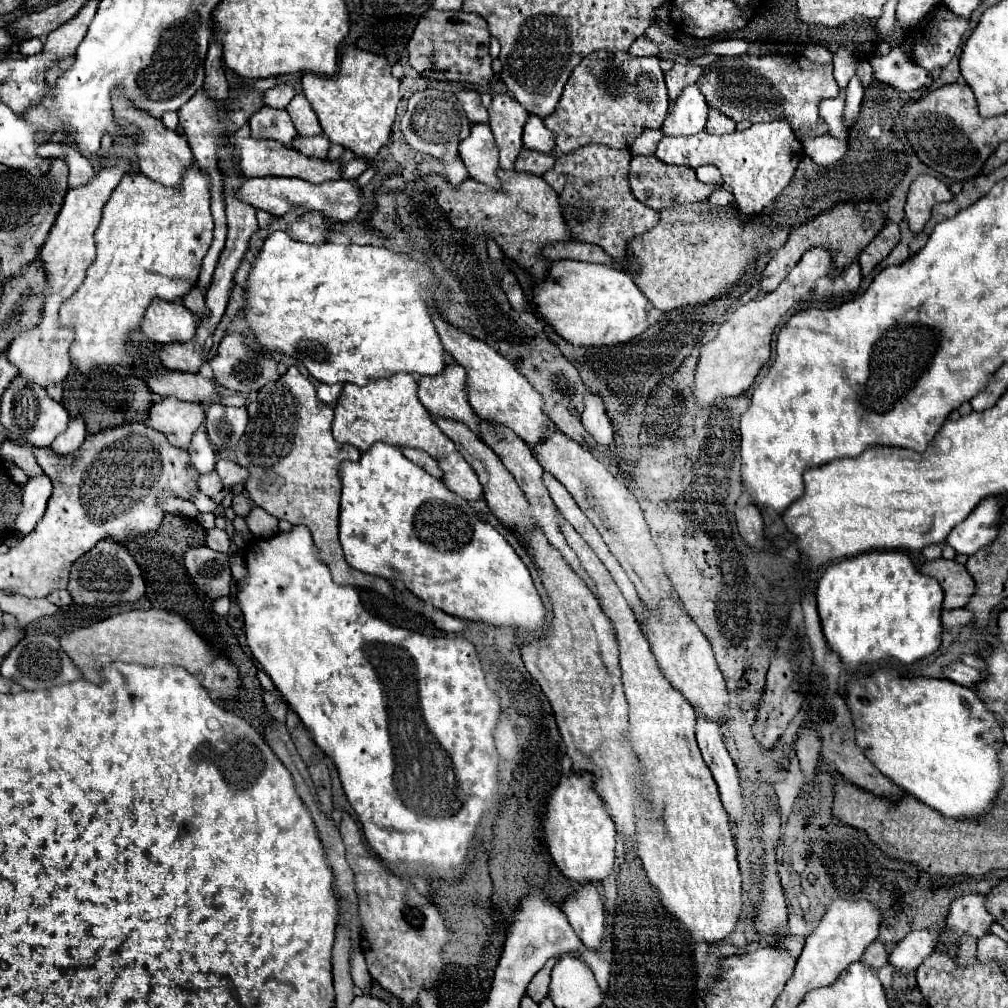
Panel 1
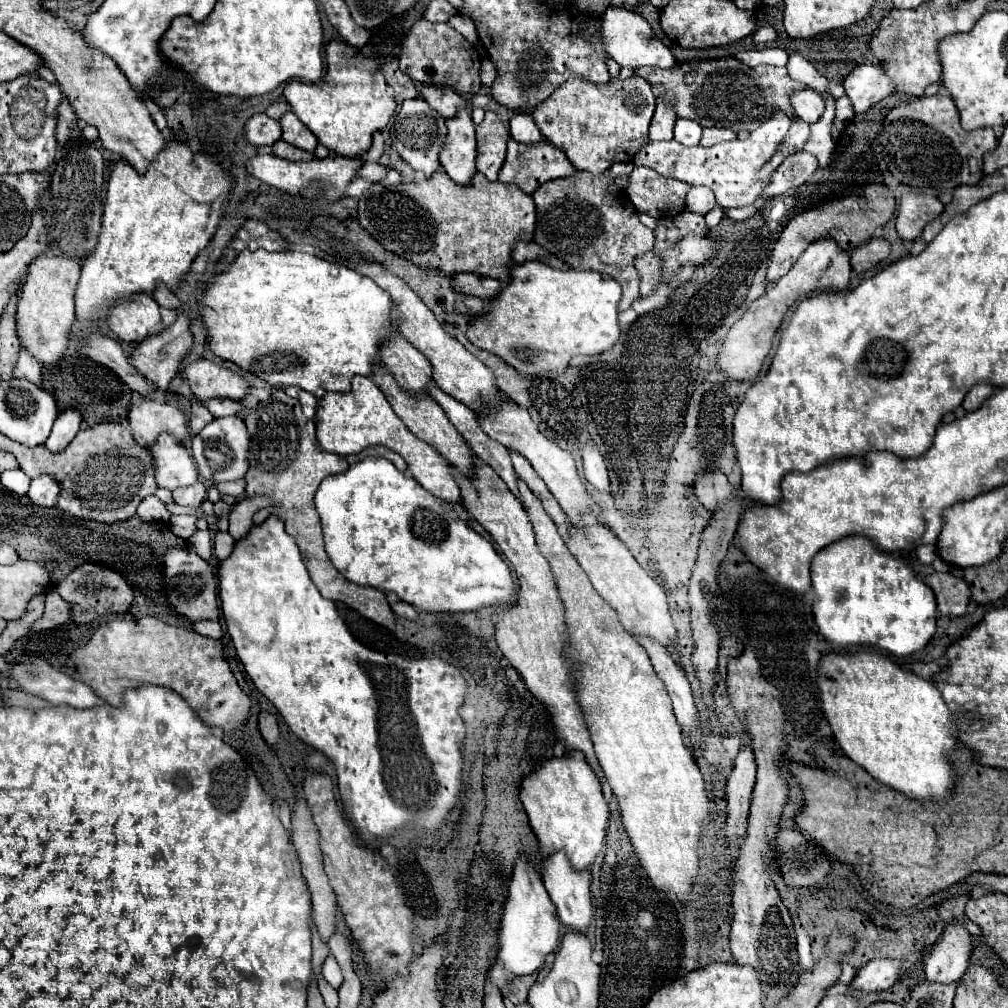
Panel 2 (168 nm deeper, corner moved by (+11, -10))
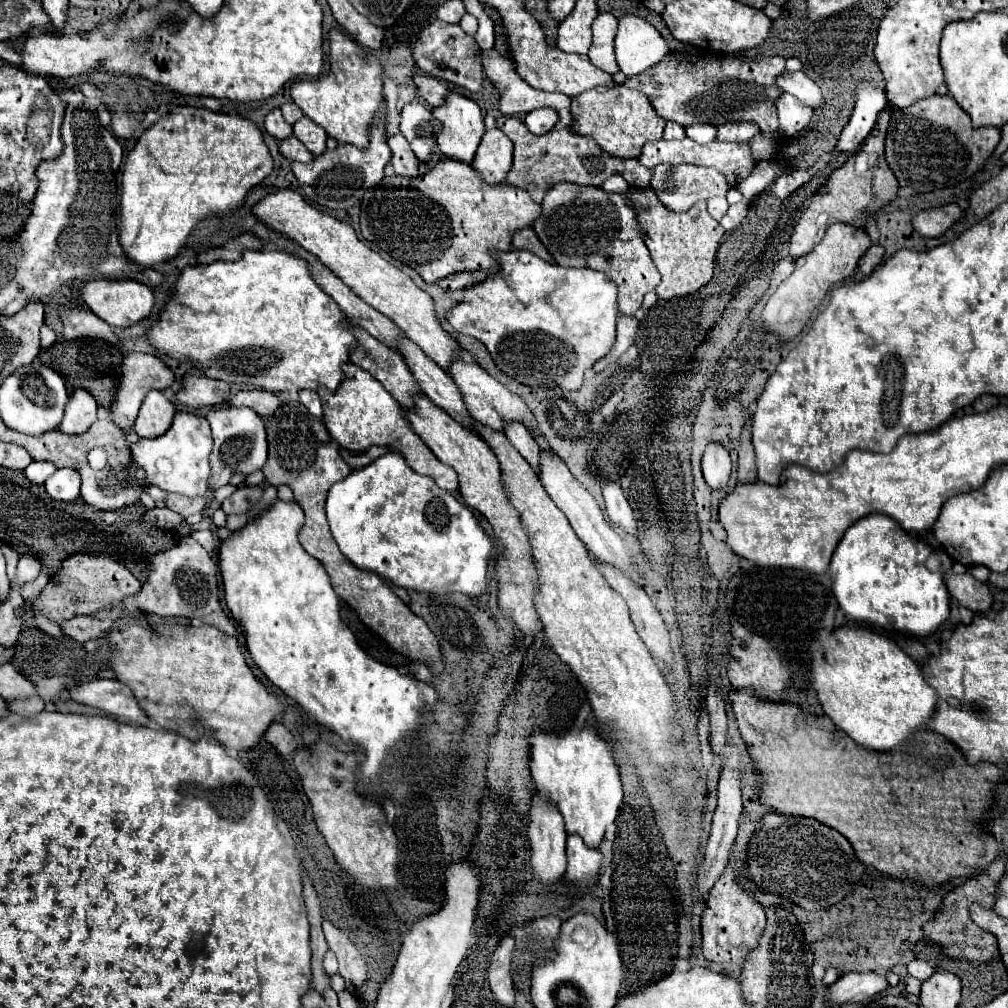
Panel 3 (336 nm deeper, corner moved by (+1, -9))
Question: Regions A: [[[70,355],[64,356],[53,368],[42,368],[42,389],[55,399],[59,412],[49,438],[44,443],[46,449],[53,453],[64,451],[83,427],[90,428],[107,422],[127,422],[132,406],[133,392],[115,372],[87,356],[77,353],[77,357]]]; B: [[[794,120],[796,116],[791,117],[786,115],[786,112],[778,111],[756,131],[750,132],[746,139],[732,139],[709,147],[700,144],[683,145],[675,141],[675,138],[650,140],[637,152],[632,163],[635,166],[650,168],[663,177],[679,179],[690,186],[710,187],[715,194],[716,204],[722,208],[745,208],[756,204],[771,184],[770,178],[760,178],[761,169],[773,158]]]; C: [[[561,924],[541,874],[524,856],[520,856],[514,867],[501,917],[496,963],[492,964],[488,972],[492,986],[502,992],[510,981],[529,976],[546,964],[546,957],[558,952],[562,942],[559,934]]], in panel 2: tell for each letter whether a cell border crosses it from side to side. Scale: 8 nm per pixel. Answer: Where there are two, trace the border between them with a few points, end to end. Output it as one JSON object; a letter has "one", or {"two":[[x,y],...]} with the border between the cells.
{"A":{"two":[[59,413],[67,408],[75,408],[81,415],[83,426]]},"B":"one","C":"one"}

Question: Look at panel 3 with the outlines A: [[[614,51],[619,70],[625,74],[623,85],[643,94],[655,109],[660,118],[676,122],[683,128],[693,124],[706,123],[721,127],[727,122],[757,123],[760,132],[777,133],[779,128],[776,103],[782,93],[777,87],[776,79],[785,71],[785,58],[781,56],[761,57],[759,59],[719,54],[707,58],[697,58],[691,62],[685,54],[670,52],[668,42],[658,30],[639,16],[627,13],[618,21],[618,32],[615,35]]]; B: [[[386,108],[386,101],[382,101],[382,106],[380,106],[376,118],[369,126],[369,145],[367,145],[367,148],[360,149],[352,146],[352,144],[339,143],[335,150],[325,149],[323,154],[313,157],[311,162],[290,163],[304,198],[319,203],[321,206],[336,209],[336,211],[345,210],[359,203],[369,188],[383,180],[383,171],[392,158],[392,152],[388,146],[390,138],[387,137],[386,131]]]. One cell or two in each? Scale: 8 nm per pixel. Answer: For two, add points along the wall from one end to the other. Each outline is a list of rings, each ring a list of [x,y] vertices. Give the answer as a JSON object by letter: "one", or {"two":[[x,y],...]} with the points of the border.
{"A":{"two":[[668,53],[646,69],[626,77]]},"B":"one"}

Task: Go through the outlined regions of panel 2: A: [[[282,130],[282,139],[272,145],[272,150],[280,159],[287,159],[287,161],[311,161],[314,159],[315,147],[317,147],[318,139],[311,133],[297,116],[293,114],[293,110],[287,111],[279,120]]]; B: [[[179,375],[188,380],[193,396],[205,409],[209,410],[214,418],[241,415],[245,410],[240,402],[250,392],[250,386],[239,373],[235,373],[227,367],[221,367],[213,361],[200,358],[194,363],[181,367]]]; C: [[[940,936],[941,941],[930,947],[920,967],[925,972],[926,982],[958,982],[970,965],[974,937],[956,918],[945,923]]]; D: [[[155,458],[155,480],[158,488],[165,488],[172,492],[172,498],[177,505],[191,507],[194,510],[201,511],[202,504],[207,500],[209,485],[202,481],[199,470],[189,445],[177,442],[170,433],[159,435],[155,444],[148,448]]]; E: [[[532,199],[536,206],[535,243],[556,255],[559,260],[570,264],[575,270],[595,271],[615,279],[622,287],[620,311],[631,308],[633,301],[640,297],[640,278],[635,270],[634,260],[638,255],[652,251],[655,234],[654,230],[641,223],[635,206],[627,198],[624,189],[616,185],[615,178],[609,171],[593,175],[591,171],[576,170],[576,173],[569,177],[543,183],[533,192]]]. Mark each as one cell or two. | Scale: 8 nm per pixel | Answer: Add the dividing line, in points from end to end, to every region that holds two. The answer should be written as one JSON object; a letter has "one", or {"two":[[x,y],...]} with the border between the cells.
{"A":{"two":[[282,140],[297,146],[312,153]]},"B":{"two":[[198,400],[218,397],[232,398],[240,401]]},"C":"one","D":{"two":[[200,479],[193,484],[178,486],[172,492]]},"E":"one"}

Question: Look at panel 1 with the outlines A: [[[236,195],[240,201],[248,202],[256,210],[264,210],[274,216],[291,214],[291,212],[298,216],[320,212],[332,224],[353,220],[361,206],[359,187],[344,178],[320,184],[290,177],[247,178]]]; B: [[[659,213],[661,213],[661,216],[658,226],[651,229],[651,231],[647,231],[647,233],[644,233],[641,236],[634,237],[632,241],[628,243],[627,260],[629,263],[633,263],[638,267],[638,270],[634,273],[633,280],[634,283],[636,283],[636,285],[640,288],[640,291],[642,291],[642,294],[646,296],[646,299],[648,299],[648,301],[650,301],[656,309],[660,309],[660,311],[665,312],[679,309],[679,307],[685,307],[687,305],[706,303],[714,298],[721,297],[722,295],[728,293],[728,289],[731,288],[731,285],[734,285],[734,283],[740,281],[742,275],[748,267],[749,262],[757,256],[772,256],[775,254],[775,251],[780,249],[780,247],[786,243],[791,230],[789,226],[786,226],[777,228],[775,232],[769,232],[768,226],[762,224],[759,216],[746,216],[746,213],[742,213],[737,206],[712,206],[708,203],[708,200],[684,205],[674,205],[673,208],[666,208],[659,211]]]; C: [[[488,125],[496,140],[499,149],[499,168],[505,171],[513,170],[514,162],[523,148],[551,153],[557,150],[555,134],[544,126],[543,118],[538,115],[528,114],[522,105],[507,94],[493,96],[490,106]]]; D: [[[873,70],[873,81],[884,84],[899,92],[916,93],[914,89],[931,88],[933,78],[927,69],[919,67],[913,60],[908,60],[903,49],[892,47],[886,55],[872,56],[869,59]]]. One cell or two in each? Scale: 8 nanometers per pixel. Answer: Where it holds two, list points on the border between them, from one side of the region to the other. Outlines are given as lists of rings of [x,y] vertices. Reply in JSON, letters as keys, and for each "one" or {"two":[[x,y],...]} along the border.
{"A":"one","B":"one","C":{"two":[[529,114],[522,128],[523,147]]},"D":"one"}

